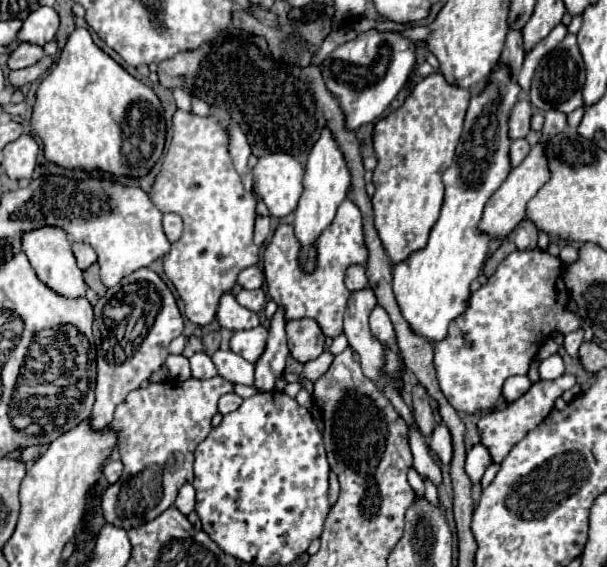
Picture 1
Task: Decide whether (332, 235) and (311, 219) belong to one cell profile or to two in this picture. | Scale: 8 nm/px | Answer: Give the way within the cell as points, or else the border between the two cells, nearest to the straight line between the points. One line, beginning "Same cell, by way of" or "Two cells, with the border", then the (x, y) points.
Two cells, with the border (313, 270), (315, 269), (316, 258), (314, 253), (315, 240), (331, 224), (341, 202), (348, 198)

